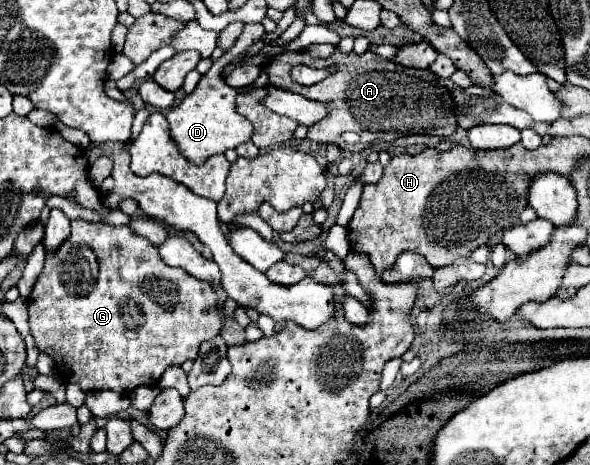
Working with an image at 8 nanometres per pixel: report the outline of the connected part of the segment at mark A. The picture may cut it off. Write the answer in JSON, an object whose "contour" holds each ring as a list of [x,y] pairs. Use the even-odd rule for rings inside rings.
{"contour":[[[334,46],[330,58],[314,58],[304,50],[288,50],[276,58],[270,58],[264,68],[270,84],[306,96],[308,100],[320,100],[320,104],[328,104],[328,116],[308,128],[306,138],[312,142],[338,144],[344,150],[360,152],[372,142],[392,142],[404,134],[426,132],[436,136],[448,136],[456,130],[454,104],[446,84],[438,82],[430,70],[406,68],[374,54],[372,50],[366,50],[358,56],[354,52],[344,54],[338,46]],[[294,64],[306,64],[310,68],[326,68],[328,64],[340,64],[342,76],[328,76],[314,86],[300,86],[290,78],[290,68]]]}

